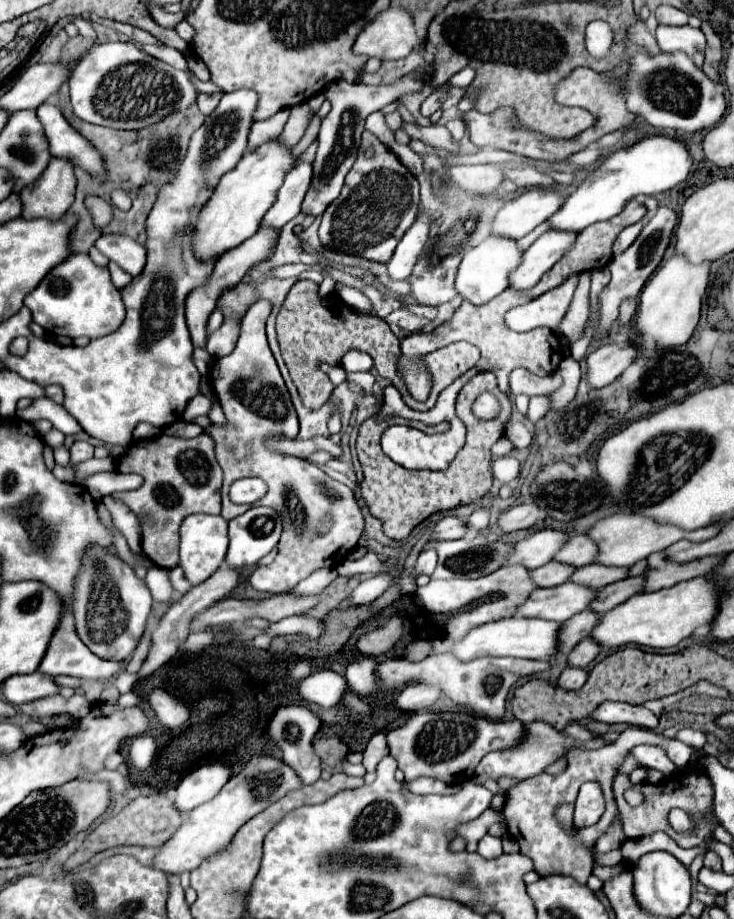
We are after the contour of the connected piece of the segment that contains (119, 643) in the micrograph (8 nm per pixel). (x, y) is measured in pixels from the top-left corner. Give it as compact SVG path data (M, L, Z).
M97 544L87 546L81 570L73 582L71 608L75 614L77 636L93 654L105 660L127 660L145 630L151 606L153 598L149 588L141 578L137 578L127 562L111 554L107 548L103 550Z

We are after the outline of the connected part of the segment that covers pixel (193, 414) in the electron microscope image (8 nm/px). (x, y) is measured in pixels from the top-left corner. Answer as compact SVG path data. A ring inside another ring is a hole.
M197 394L193 400L189 400L185 412L183 412L183 420L195 420L199 414L207 416L211 408L211 400L205 398L203 394Z

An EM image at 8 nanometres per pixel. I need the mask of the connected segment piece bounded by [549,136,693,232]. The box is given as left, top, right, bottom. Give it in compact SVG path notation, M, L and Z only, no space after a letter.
M671 136L641 138L633 146L615 150L601 162L601 166L591 170L585 182L565 200L561 210L553 214L549 222L555 230L581 232L595 222L613 218L635 196L653 196L675 188L689 176L691 166L693 158L681 140Z

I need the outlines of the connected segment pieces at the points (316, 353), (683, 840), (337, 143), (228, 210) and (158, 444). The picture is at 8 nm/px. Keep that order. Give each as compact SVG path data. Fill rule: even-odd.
M297 280L295 286L289 290L277 314L277 340L293 384L297 386L297 392L301 396L301 402L309 410L321 408L334 389L325 372L317 368L317 364L327 362L331 366L337 366L345 352L351 348L373 352L377 374L397 386L399 392L407 388L397 368L397 360L401 358L401 340L389 330L387 322L371 318L367 314L359 314L337 296L319 296L319 286L311 280Z
M685 768L685 770L677 770L675 774L663 778L659 784L639 784L639 786L633 786L629 776L625 774L619 774L615 778L615 786L613 786L613 792L615 792L615 800L617 800L617 806L619 806L619 814L621 814L621 822L623 822L623 832L629 840L635 840L635 838L643 838L643 836L649 836L657 830L669 834L681 848L695 848L699 844L703 844L703 840L707 836L711 836L711 822L705 820L705 812L711 812L711 782L705 774L693 770L693 768ZM623 786L631 786L635 790L639 790L643 794L643 804L631 808L625 798L623 798ZM671 808L681 808L681 810L687 810L695 822L695 830L689 832L689 834L679 834L671 828L671 824L667 822L667 814Z
M417 68L411 74L399 78L393 84L385 86L367 86L361 82L347 82L347 80L335 80L331 82L323 92L325 98L331 102L331 112L323 118L321 132L319 132L319 150L315 156L315 178L311 182L311 188L301 204L301 212L304 215L319 216L325 212L325 208L339 196L343 180L347 176L347 170L351 170L355 158L357 158L357 148L359 148L359 138L363 132L363 124L371 112L381 110L383 106L395 102L397 98L409 94L409 92L421 92L421 88L427 82L427 72L425 68Z
M281 138L275 142L265 142L263 146L257 146L245 154L235 170L227 172L221 178L215 194L199 214L197 230L193 232L193 246L197 256L203 260L215 258L251 238L259 230L259 224L267 210L273 206L277 190L283 184L285 176L291 172L293 164L295 158L291 154L291 148L287 148Z
M201 434L189 440L171 436L133 440L115 462L119 472L135 472L143 476L141 488L115 492L113 498L123 502L139 518L143 530L141 548L145 556L161 568L175 568L179 564L179 526L183 518L195 512L221 512L223 472L215 460L211 438Z

